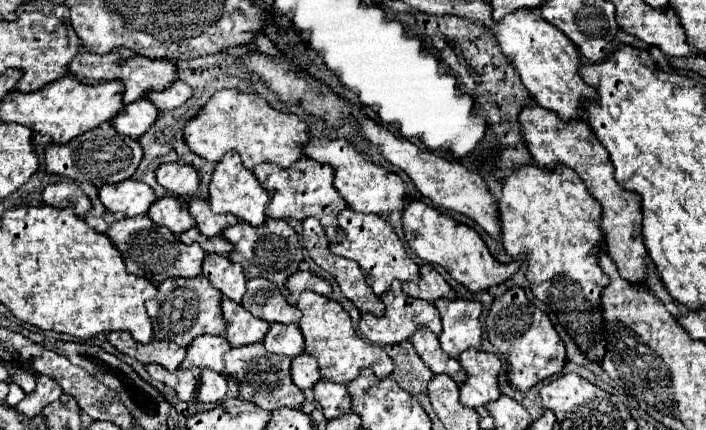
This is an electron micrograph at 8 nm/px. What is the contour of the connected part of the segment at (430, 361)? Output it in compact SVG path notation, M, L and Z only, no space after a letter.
M418 328L414 332L414 336L412 336L412 344L414 344L418 356L422 358L422 362L434 374L448 374L458 384L464 384L466 382L468 376L462 370L460 362L444 354L444 350L440 348L440 342L438 342L438 336L434 332L430 332L428 328Z

